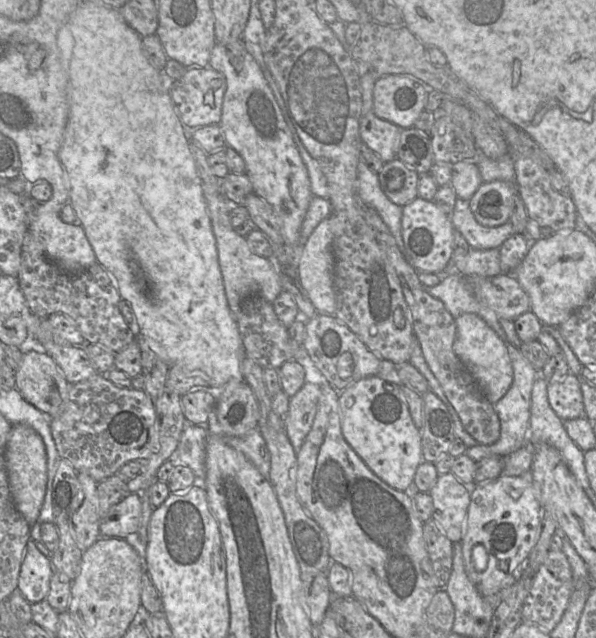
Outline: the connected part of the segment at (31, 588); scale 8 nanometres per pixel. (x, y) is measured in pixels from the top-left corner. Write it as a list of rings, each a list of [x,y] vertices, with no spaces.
[[[30,540],[22,560],[17,590],[27,602],[34,604],[46,599],[54,569],[50,557],[42,554]]]

